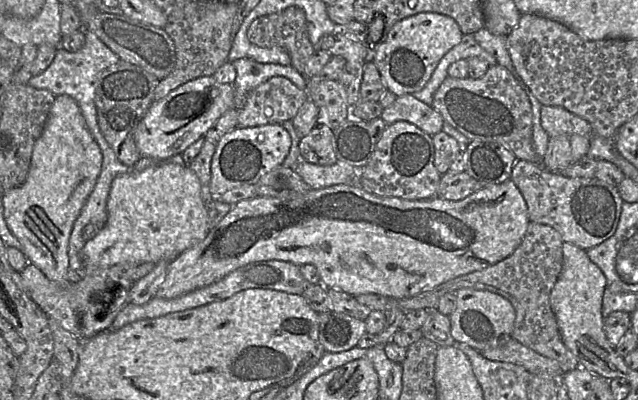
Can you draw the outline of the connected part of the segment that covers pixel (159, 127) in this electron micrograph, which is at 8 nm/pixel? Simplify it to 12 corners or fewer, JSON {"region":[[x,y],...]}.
{"region":[[202,76],[155,101],[134,131],[166,159],[234,105],[233,84]]}

